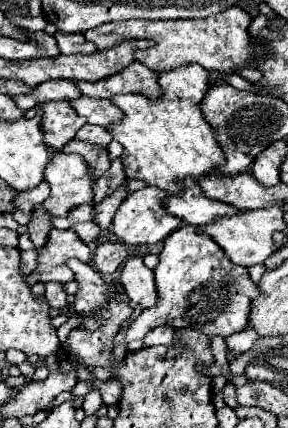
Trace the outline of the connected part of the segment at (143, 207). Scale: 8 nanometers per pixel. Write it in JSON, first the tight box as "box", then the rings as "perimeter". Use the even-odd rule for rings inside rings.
{"box":[113,186,183,246],"perimeter":[[[147,186],[147,188],[143,188],[143,190],[137,190],[137,192],[129,194],[129,196],[121,202],[119,210],[115,212],[115,218],[113,218],[113,232],[115,232],[115,236],[117,236],[121,242],[133,244],[133,246],[137,246],[137,244],[155,244],[155,242],[167,238],[167,236],[169,236],[173,230],[177,230],[183,222],[163,210],[161,202],[163,202],[165,196],[167,196],[167,194],[165,194],[163,190],[157,190],[155,186]]]}

